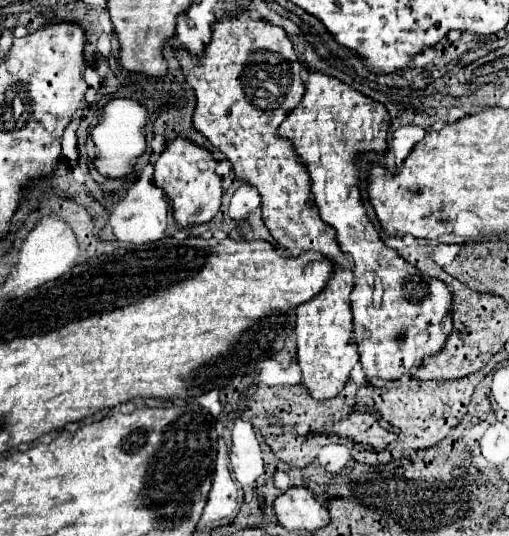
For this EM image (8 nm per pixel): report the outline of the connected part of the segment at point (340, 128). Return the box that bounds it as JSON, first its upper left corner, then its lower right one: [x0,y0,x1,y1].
[277,73,453,381]

